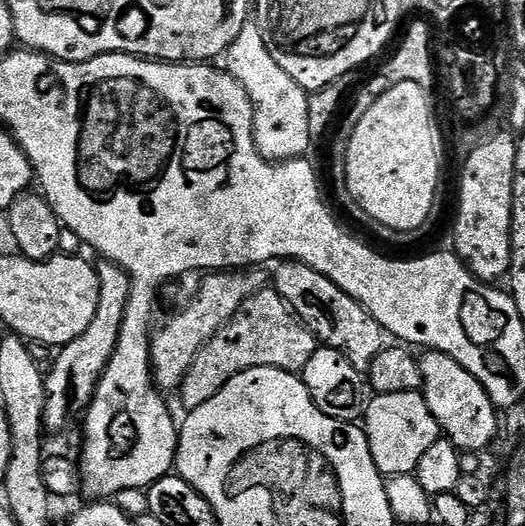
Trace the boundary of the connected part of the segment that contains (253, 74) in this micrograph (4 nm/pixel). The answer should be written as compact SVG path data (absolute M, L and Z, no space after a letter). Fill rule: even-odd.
M249 18L242 26L242 34L238 34L228 47L224 62L227 71L239 81L251 100L253 136L260 156L273 162L303 157L312 143L309 134L309 93L274 61L266 50L262 30L255 19Z

